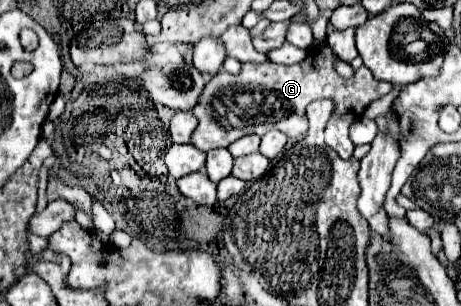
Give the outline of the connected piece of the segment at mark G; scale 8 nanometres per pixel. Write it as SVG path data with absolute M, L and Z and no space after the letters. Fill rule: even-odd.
M313 47L305 61L289 67L277 63L243 63L239 75L231 75L221 69L203 87L203 93L193 109L199 125L191 135L191 145L201 151L211 151L217 147L229 147L245 135L263 135L271 129L279 129L287 137L303 137L308 131L307 105L321 97L329 97L335 103L335 111L331 116L334 122L332 130L328 130L326 143L339 153L341 159L349 159L355 149L349 139L351 123L363 115L371 101L389 93L391 83L375 79L367 67L359 67L351 77L341 77L335 69L335 59L337 57L329 47ZM243 93L253 97L253 105L247 109L239 105L239 97Z

